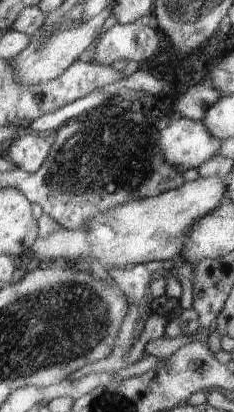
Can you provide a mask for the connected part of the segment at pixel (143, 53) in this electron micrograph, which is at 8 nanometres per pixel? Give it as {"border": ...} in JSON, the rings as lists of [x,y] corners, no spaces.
{"border":[[[139,21],[114,24],[103,33],[95,49],[95,59],[90,62],[110,66],[112,62],[126,60],[142,66],[158,49],[160,35]]]}

